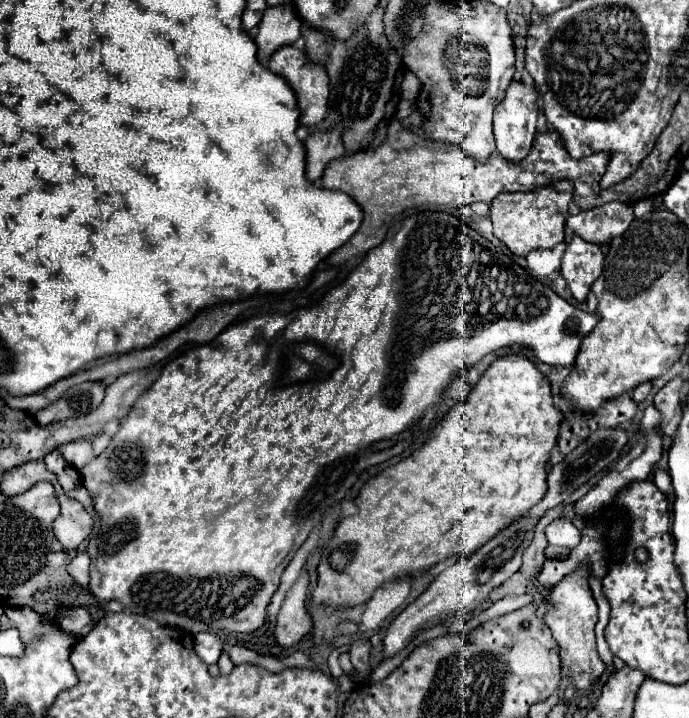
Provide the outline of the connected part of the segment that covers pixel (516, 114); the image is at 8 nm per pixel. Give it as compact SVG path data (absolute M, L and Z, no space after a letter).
M512 80L504 100L496 106L496 112L494 112L496 148L498 148L498 154L504 156L504 160L508 160L508 162L524 160L532 148L532 142L536 138L536 120L540 114L536 100L538 100L538 92L534 88L524 86L518 80Z

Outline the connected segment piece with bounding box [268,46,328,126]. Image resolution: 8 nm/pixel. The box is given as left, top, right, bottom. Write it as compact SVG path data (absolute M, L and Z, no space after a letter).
M288 46L288 48L282 48L280 52L274 52L268 68L274 74L282 76L288 82L288 86L294 90L294 94L298 98L298 108L300 108L300 126L314 126L320 120L324 120L326 102L328 102L328 76L322 66L310 64L308 56L302 50Z

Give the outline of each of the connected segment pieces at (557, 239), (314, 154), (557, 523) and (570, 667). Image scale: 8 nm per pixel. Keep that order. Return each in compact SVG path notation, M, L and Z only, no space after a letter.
M556 180L544 188L528 192L506 192L492 202L490 218L494 236L500 238L516 256L526 256L536 248L554 248L564 240L564 224L568 218L568 204L572 202L574 184L570 180Z
M336 130L316 132L308 136L304 140L304 148L306 148L306 178L310 182L316 182L322 176L328 162L342 158L346 154L340 140L340 132Z
M556 518L546 526L548 544L562 544L568 548L576 548L580 544L580 532L568 518Z
M576 570L574 574L568 574L562 582L558 582L550 592L550 604L544 614L544 620L546 620L548 628L552 630L554 640L560 646L562 668L568 670L568 678L572 680L574 688L580 692L592 690L600 682L600 676L606 668L596 652L594 626L598 620L598 606L592 598L586 578L588 578L588 574L584 570Z

